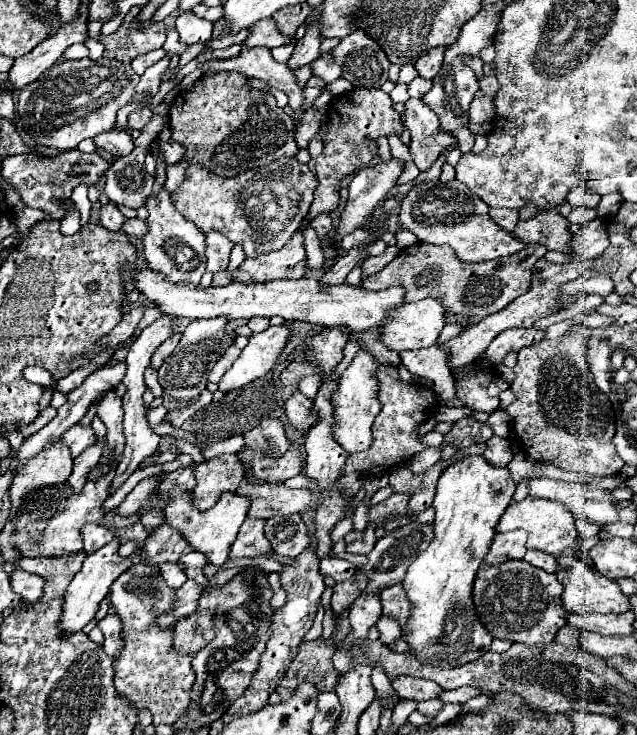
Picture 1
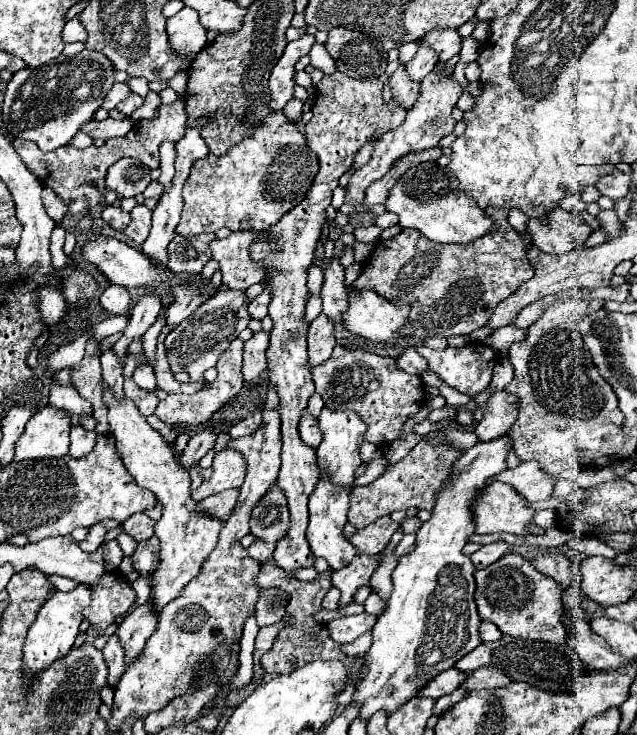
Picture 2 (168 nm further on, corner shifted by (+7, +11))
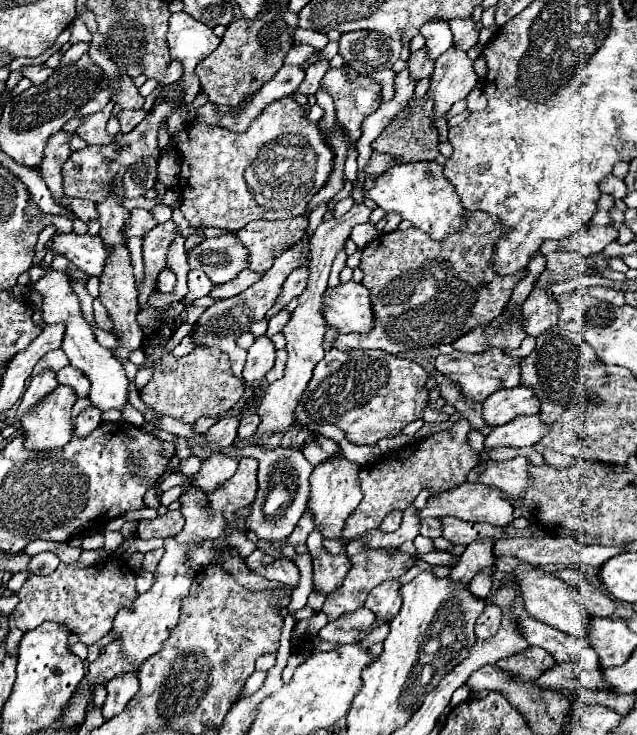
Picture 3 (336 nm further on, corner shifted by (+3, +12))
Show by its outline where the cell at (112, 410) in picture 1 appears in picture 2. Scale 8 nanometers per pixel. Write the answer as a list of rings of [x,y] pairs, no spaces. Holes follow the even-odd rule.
[[[108,349],[102,357],[100,357],[100,363],[102,363],[102,379],[104,383],[108,383],[110,391],[114,393],[116,399],[124,399],[124,391],[122,391],[122,365],[120,361],[116,361],[116,355]]]

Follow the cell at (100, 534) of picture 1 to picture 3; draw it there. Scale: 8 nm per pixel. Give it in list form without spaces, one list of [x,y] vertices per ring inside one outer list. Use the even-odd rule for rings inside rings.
[[[100,532],[96,534],[88,534],[84,540],[82,540],[82,548],[84,550],[100,550],[104,546],[104,536]]]

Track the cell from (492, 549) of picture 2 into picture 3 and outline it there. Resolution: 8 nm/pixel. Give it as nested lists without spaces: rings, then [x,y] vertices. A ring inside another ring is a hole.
[[[484,574],[474,576],[472,582],[470,582],[470,586],[468,586],[468,590],[470,590],[470,594],[474,598],[482,598],[484,600],[492,592],[492,578],[490,576],[484,576]]]

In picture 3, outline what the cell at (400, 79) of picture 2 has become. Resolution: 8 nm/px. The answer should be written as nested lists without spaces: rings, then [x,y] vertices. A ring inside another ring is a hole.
[[[420,48],[420,50],[412,52],[410,58],[408,58],[408,70],[412,72],[412,78],[416,82],[426,78],[426,76],[430,76],[434,72],[434,60],[430,60],[426,54],[428,54],[428,50]]]

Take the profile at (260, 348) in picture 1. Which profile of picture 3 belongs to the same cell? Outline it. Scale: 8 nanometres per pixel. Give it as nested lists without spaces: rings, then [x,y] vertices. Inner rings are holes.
[[[266,336],[256,338],[256,342],[248,348],[244,378],[248,382],[264,378],[266,372],[270,372],[274,366],[274,354],[276,354],[276,350],[274,350],[274,344],[270,342],[270,338],[266,338]]]

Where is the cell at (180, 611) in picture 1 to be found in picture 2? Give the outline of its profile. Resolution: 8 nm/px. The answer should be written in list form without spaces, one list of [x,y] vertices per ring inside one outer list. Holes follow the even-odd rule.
[[[150,595],[148,601],[138,605],[134,611],[130,611],[116,629],[116,635],[120,637],[120,643],[126,651],[126,657],[124,657],[126,663],[130,663],[142,653],[156,625],[158,625],[158,613],[154,609],[154,597]]]

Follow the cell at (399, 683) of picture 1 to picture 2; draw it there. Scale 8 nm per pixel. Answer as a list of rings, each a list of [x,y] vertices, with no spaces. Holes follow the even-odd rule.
[[[448,669],[448,671],[442,671],[438,673],[430,683],[426,683],[418,697],[432,697],[432,699],[438,699],[442,695],[448,695],[456,689],[456,685],[460,685],[460,681],[464,681],[466,673],[460,673],[456,669]]]

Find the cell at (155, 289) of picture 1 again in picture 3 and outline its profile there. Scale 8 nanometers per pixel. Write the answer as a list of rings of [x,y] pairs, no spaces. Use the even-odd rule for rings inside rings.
[[[76,232],[54,234],[52,252],[66,256],[78,270],[88,276],[100,276],[108,258],[108,248],[102,244],[100,236],[78,236]]]

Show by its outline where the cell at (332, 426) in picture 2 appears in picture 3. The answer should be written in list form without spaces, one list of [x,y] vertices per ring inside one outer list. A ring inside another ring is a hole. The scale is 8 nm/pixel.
[[[334,458],[332,462],[322,462],[314,468],[310,476],[310,498],[306,508],[312,512],[314,526],[322,532],[324,538],[342,538],[342,530],[346,526],[346,518],[356,510],[362,500],[360,480],[358,480],[360,466],[348,462],[346,458]]]

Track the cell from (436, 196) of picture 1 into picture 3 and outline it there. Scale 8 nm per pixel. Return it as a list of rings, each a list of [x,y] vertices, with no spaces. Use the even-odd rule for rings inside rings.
[[[436,162],[396,164],[394,168],[378,176],[374,186],[366,190],[364,196],[372,198],[386,212],[398,212],[402,220],[412,222],[434,240],[442,240],[450,232],[460,230],[460,224],[464,224],[464,208],[460,204],[460,198],[456,196],[452,184],[446,180],[444,168]]]

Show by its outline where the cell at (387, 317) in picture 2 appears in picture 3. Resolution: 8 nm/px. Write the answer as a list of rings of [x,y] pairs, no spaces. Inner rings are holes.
[[[356,282],[338,284],[322,294],[322,314],[338,334],[372,330],[370,292]]]

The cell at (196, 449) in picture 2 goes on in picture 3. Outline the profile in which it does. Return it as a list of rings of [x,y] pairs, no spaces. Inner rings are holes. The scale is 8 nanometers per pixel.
[[[220,418],[206,432],[206,438],[220,442],[220,446],[232,446],[236,440],[236,432],[238,432],[238,420],[236,418]]]

